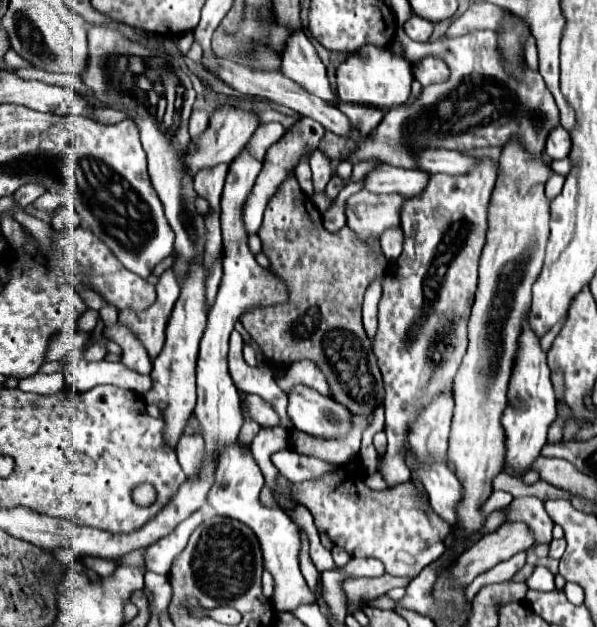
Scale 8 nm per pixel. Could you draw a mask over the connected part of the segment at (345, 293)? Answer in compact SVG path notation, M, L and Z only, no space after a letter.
M295 176L287 178L283 186L279 186L277 194L271 198L265 210L265 218L261 224L261 230L257 232L263 244L263 252L267 252L267 258L271 260L271 272L287 282L289 288L289 300L281 306L269 306L251 310L245 316L241 316L243 328L251 334L251 338L261 346L265 360L269 366L285 366L289 362L297 362L303 358L313 360L325 374L333 398L343 404L349 402L349 410L353 414L365 414L371 416L373 408L377 408L383 400L383 378L377 366L377 358L371 348L371 340L365 336L363 322L361 322L361 304L367 286L373 282L373 278L383 276L387 268L387 260L373 258L373 240L361 242L353 230L347 226L339 232L327 232L321 222L319 210L313 206L311 198L299 188Z

